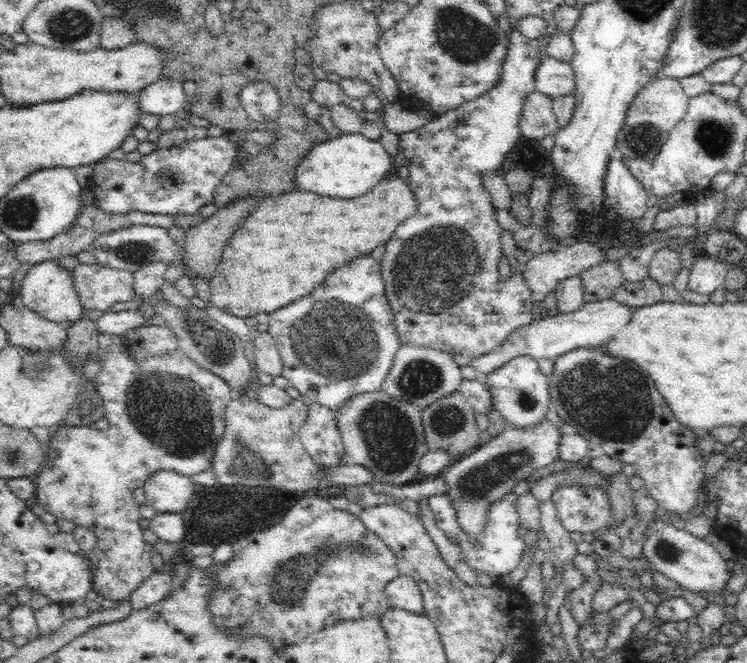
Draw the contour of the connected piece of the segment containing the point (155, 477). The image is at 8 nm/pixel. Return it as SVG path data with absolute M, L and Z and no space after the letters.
M158 471L144 481L145 505L151 506L158 513L178 512L186 508L194 481L191 477L176 471Z

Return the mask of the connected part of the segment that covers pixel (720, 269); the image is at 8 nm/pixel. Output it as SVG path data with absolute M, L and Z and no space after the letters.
M701 256L690 270L688 289L702 295L710 295L723 287L730 265L726 261Z

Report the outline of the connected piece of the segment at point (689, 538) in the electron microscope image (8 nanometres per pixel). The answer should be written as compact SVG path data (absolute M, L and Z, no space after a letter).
M658 519L652 522L641 552L655 570L692 592L720 592L725 590L731 577L728 560L723 559L710 542L690 534L686 529L674 527L670 521Z

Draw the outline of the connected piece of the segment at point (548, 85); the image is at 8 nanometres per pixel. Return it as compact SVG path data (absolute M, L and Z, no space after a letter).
M545 56L536 66L534 88L546 96L573 96L574 69L569 62Z

